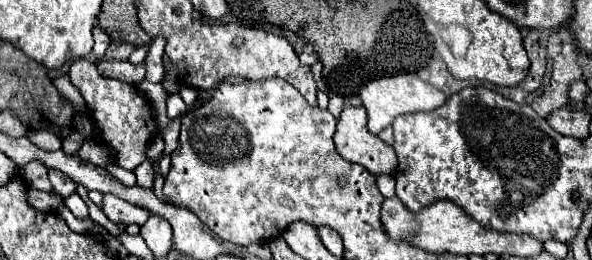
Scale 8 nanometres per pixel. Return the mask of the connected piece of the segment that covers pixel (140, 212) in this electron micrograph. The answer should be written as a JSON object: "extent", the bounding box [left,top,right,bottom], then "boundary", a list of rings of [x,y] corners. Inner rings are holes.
{"extent":[102,195,150,225],"boundary":[[[104,195],[104,203],[102,203],[102,211],[106,213],[106,217],[114,223],[122,223],[122,225],[142,225],[146,221],[146,217],[150,217],[150,213],[142,207],[136,207],[128,201],[122,201],[114,195]]]}

